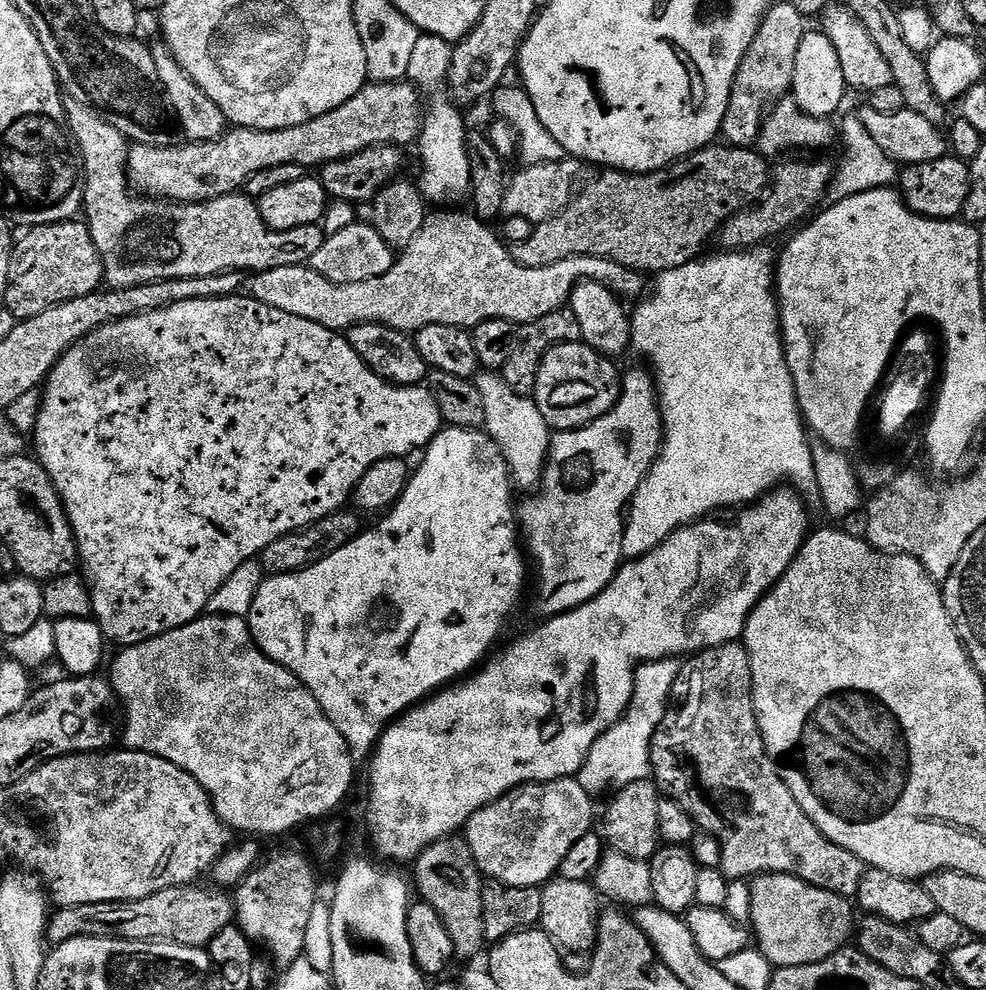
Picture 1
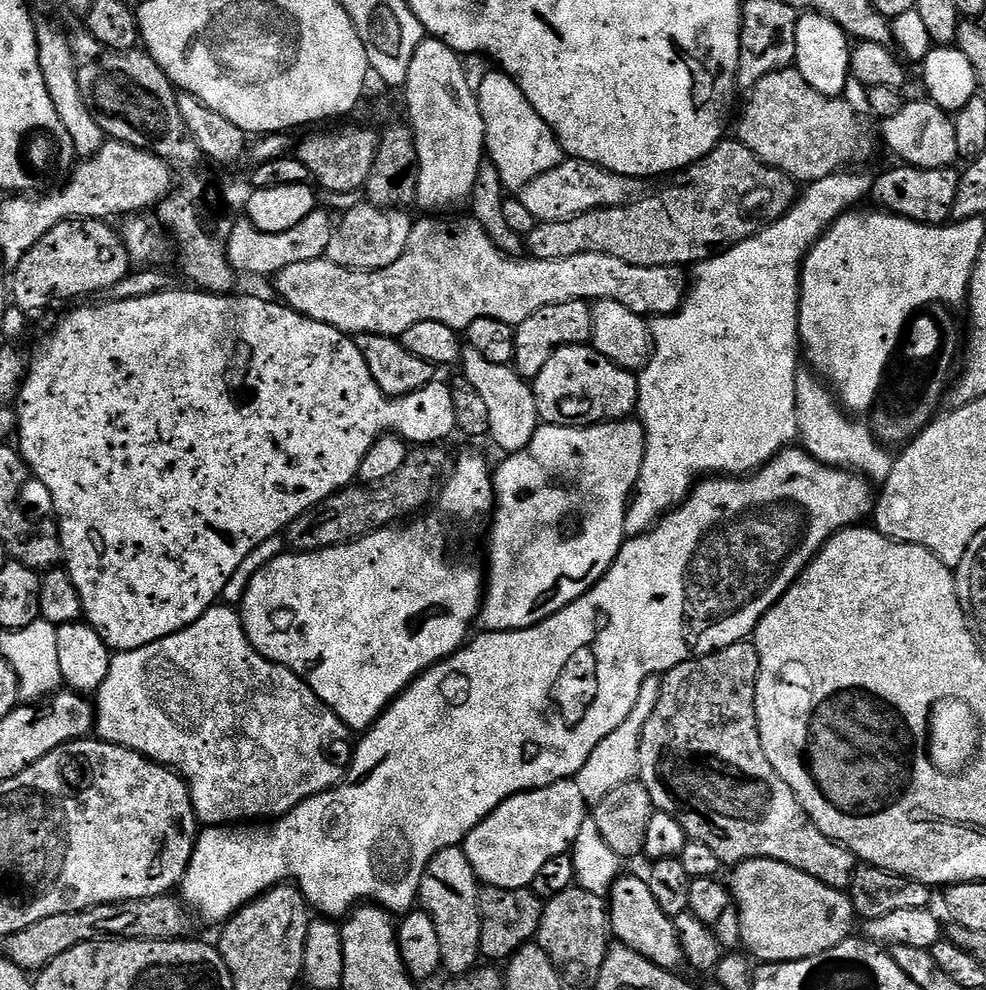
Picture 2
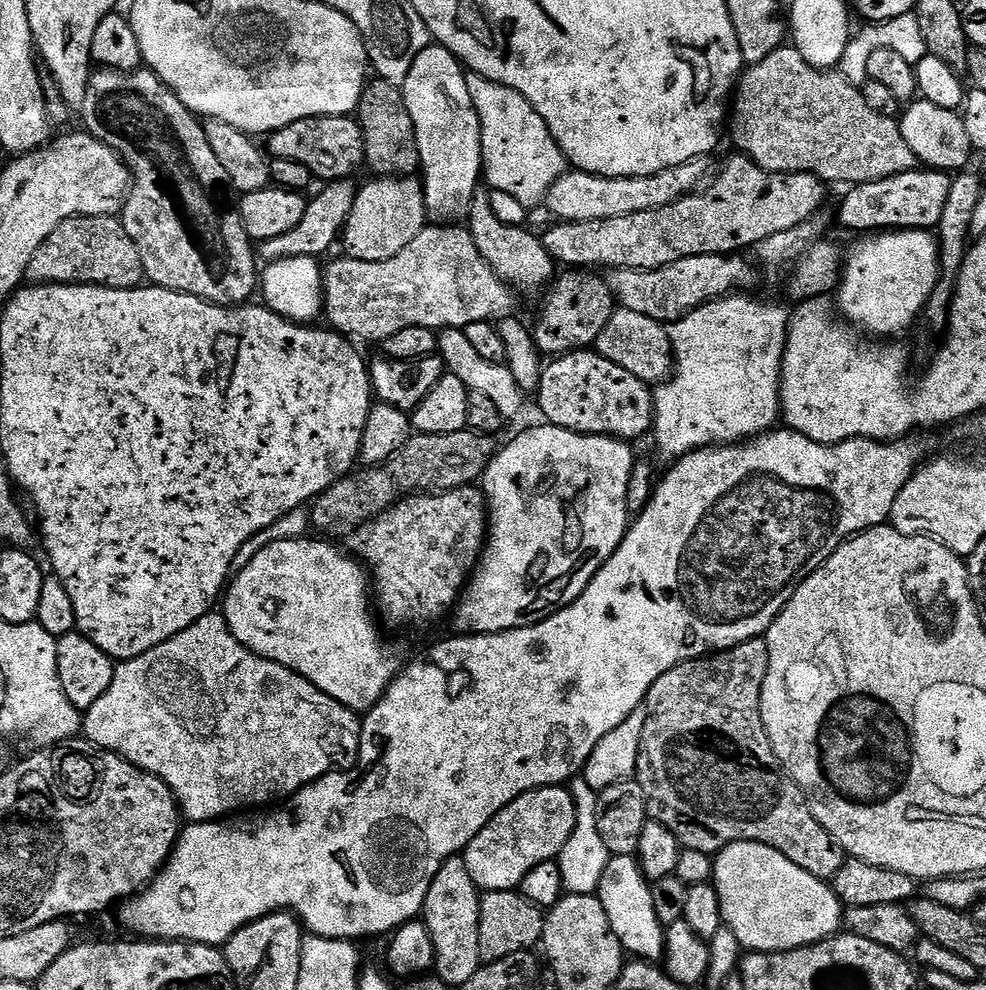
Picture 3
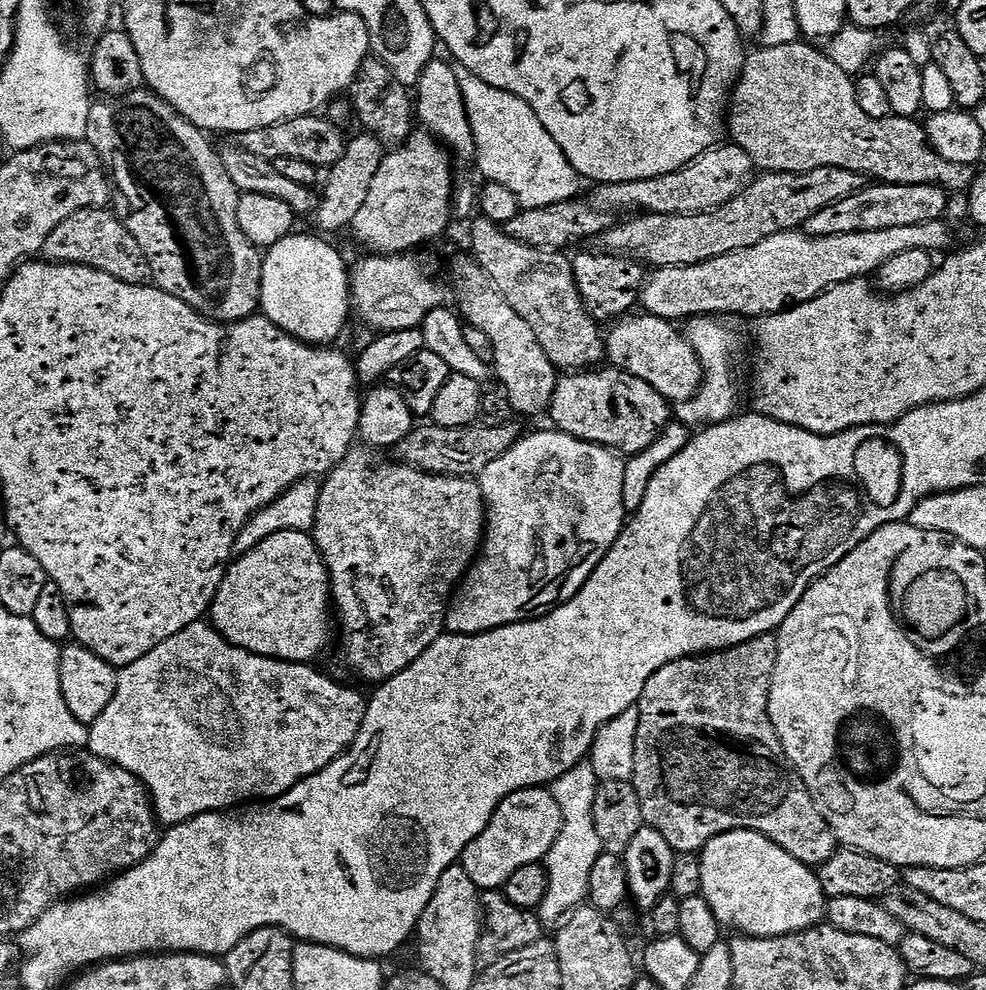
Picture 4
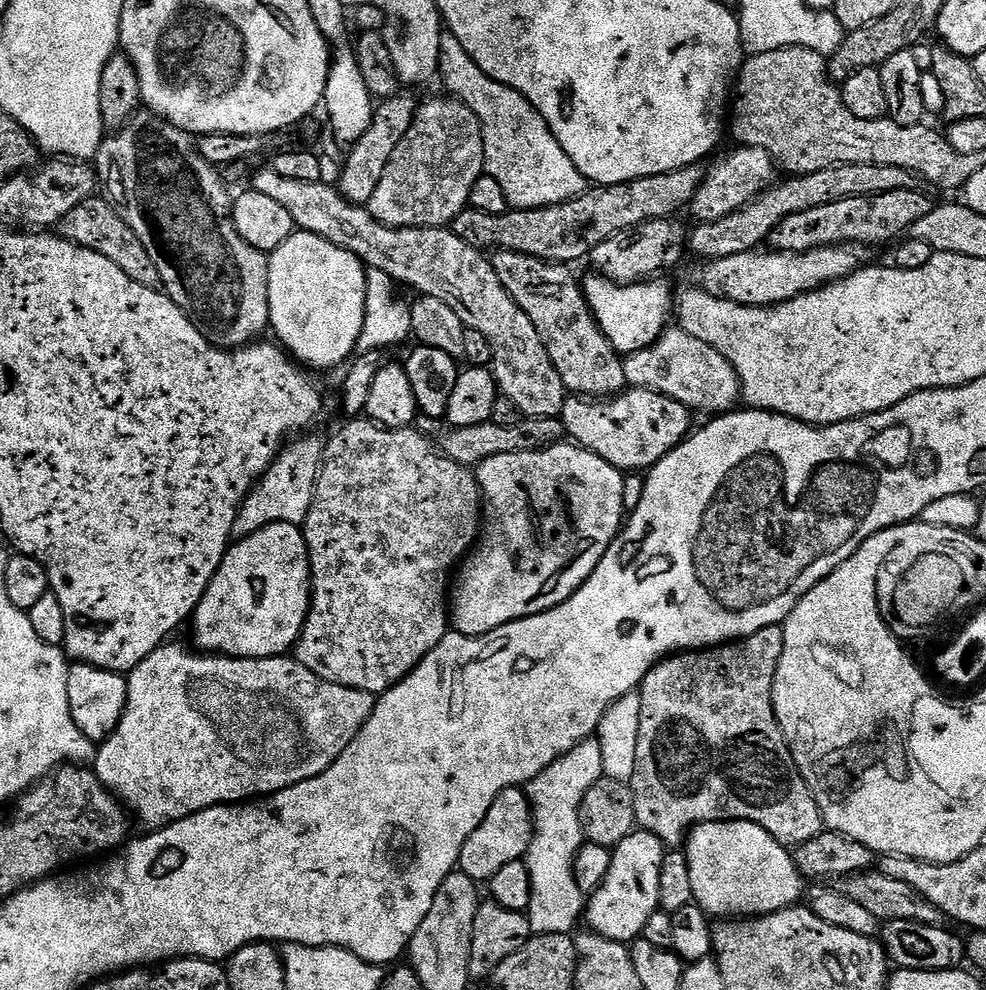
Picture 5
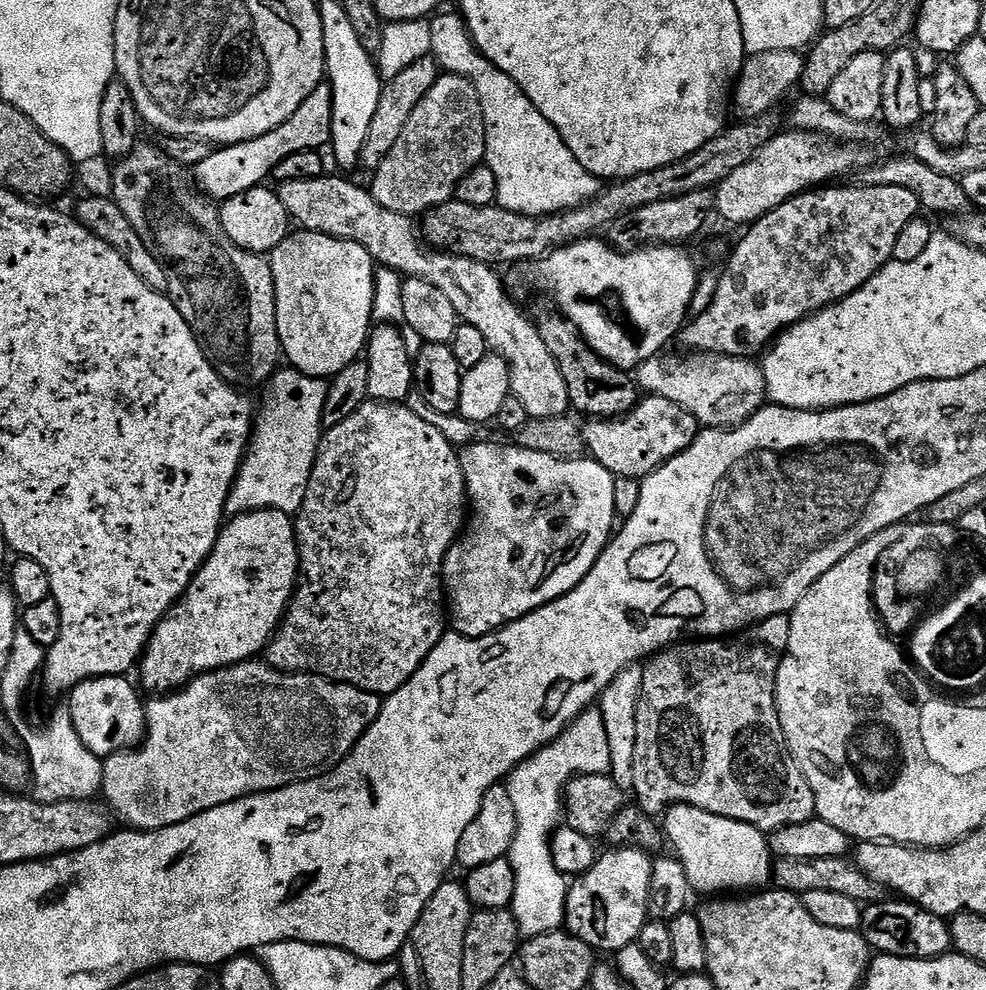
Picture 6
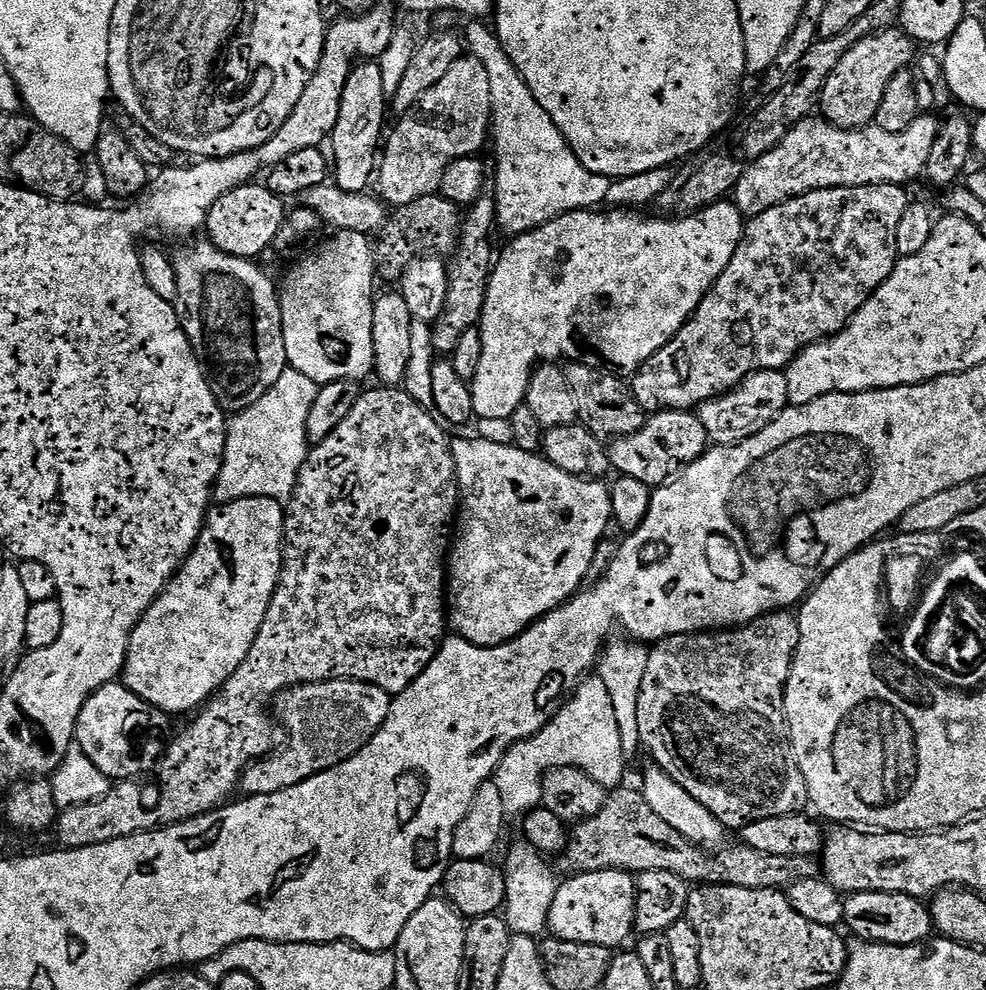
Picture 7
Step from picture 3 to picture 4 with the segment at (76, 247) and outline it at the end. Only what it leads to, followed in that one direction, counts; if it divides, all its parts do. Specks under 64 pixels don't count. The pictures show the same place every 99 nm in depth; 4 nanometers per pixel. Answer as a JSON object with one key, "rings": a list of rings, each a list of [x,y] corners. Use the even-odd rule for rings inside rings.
{"rings":[[[107,207],[87,208],[78,210],[78,214],[70,214],[70,218],[54,226],[50,238],[46,238],[43,259],[53,264],[86,264],[127,284],[147,285],[152,280],[152,271],[142,246],[138,246],[123,219],[108,211]]]}

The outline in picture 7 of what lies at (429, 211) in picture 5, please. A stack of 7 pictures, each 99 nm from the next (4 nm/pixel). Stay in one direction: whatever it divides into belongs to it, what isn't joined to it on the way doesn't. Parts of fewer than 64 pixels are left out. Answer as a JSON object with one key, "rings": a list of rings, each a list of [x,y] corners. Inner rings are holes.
{"rings":[[[461,56],[433,88],[426,90],[419,104],[399,120],[378,160],[379,195],[388,206],[437,195],[448,167],[462,158],[480,154],[484,143],[489,143],[492,99],[486,66],[477,56]]]}

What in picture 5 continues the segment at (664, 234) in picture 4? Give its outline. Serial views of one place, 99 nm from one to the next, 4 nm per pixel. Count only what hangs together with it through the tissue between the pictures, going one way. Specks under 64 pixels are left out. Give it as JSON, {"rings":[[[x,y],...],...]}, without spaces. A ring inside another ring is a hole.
{"rings":[[[846,162],[826,166],[826,170],[814,170],[803,174],[792,174],[784,180],[773,183],[761,196],[756,196],[746,206],[734,210],[734,214],[726,214],[726,218],[706,220],[697,223],[696,229],[691,229],[686,244],[705,261],[730,258],[734,254],[751,252],[759,249],[760,244],[769,239],[772,231],[778,227],[790,214],[802,214],[802,210],[814,210],[814,206],[826,206],[830,202],[842,202],[846,198],[862,198],[890,194],[898,190],[917,191],[921,187],[920,177],[912,172],[902,170],[902,166],[882,166],[870,162]]]}

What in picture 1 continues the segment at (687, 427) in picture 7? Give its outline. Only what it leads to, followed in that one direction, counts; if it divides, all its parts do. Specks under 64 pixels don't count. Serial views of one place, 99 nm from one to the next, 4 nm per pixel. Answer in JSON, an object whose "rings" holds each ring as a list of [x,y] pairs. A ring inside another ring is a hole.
{"rings":[[[554,344],[549,352],[545,352],[540,360],[540,369],[534,377],[534,399],[538,410],[542,410],[542,418],[546,418],[549,429],[556,432],[572,432],[575,428],[585,428],[602,418],[618,402],[622,387],[621,369],[616,369],[611,359],[596,352],[588,344]]]}

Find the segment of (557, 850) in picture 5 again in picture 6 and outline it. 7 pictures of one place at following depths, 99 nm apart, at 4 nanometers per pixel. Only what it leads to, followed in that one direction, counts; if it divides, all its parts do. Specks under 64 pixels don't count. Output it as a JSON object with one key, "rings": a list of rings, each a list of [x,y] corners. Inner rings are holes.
{"rings":[[[599,707],[588,708],[569,728],[554,742],[550,742],[542,750],[538,750],[530,758],[526,758],[509,776],[506,777],[506,787],[510,799],[514,802],[514,814],[518,814],[518,830],[514,834],[514,842],[510,846],[507,859],[514,866],[514,898],[511,912],[520,923],[520,935],[524,938],[550,934],[561,931],[565,927],[566,898],[570,887],[569,877],[563,876],[554,866],[552,853],[552,835],[561,827],[564,814],[564,788],[576,776],[586,774],[610,773],[610,741],[606,739],[606,722],[602,722]]]}

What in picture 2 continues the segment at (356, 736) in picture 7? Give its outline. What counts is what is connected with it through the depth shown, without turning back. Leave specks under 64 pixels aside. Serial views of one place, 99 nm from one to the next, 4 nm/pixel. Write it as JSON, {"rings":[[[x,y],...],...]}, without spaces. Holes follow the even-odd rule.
{"rings":[[[213,606],[202,614],[190,626],[162,638],[158,642],[150,642],[150,646],[142,646],[138,650],[117,652],[110,662],[110,670],[106,674],[106,682],[102,682],[100,691],[94,696],[94,732],[107,744],[121,744],[123,748],[134,750],[156,764],[163,764],[177,772],[188,784],[190,798],[194,802],[196,819],[204,826],[235,826],[241,822],[264,822],[269,818],[285,816],[294,806],[302,801],[317,796],[319,792],[329,792],[344,779],[350,761],[354,755],[354,733],[347,728],[324,703],[310,690],[310,686],[298,674],[294,674],[286,666],[268,660],[255,648],[248,635],[244,633],[237,609],[232,606]]]}

